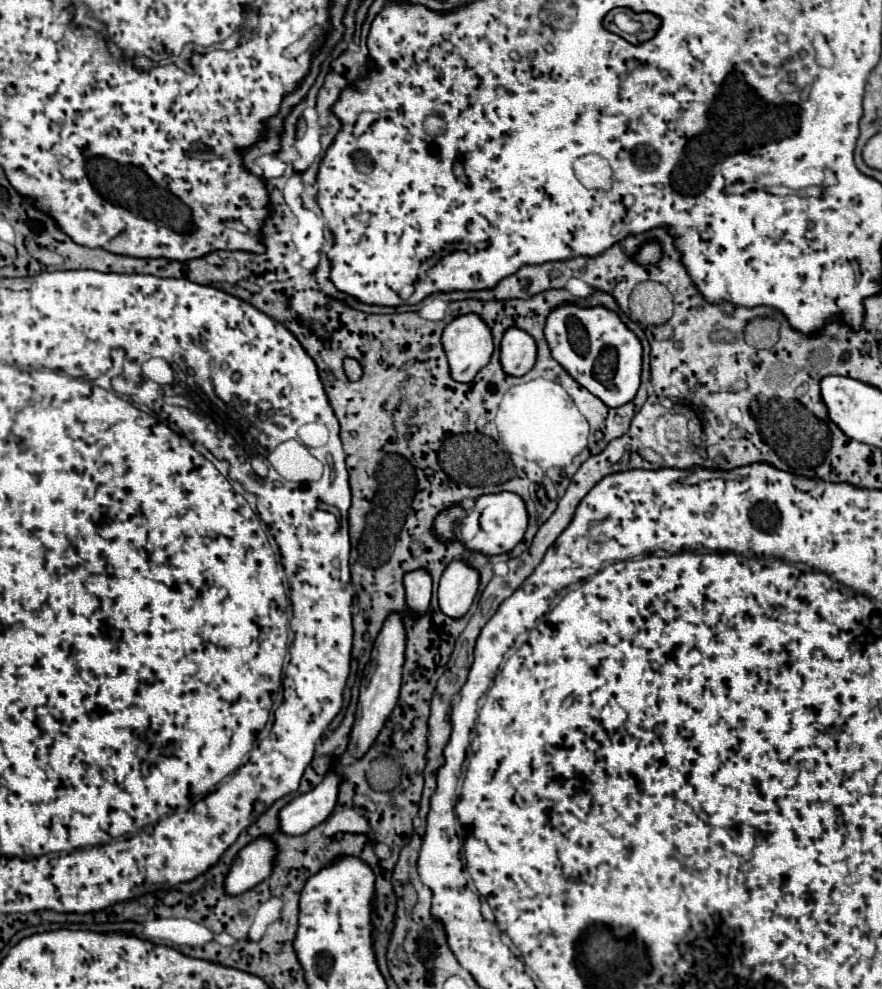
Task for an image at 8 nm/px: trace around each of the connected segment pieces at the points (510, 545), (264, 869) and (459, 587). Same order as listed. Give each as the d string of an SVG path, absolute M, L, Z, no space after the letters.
M496 493L496 495L480 495L474 501L472 511L478 511L478 533L464 543L466 549L478 551L482 555L502 555L512 551L526 533L528 513L524 501L516 493Z
M256 839L234 857L230 873L224 879L224 891L228 895L240 895L244 891L250 891L270 877L272 865L274 843L270 843L270 839Z
M454 561L446 567L438 587L440 611L450 619L460 619L468 613L478 591L478 571L470 569L462 561Z

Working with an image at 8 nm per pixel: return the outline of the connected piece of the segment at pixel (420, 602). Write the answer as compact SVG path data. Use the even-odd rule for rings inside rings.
M412 571L404 575L406 605L414 617L420 617L428 611L432 595L432 579L426 571Z

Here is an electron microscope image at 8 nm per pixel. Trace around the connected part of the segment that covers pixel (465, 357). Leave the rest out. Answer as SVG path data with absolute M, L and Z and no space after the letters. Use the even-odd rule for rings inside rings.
M462 315L450 321L442 333L442 345L448 357L450 377L460 383L474 381L494 351L490 329L478 315Z

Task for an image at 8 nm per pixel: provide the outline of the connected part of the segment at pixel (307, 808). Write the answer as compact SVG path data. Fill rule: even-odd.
M330 771L326 779L304 795L294 797L278 813L280 831L286 835L304 835L320 825L334 811L338 801L338 775Z

